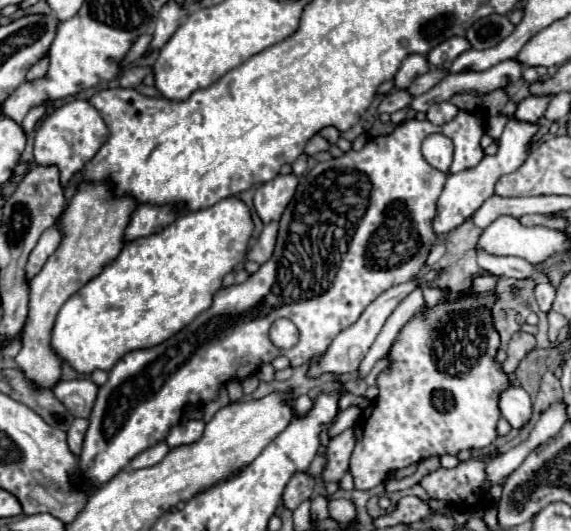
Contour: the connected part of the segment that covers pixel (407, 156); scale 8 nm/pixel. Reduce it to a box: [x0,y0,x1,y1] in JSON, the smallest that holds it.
[77,111,485,489]

